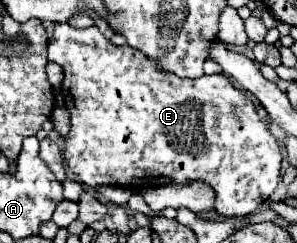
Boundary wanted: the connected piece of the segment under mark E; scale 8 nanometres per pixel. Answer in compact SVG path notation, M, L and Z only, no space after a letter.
M57 23L49 39L49 61L63 67L65 107L71 113L71 135L65 141L65 161L69 169L89 187L153 187L159 183L203 181L215 191L217 215L245 217L253 213L279 183L281 147L269 127L259 119L255 103L237 89L225 75L203 75L201 79L179 79L163 73L155 61L137 49L115 47L97 27L73 29Z

